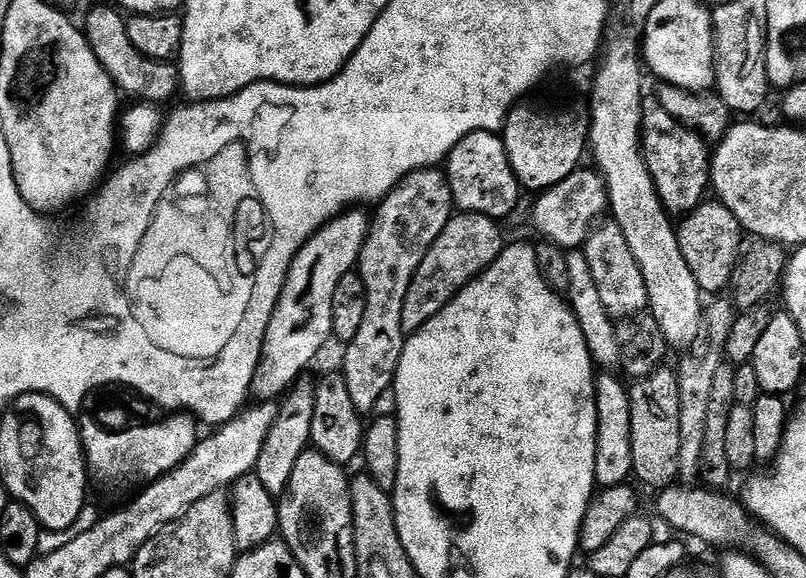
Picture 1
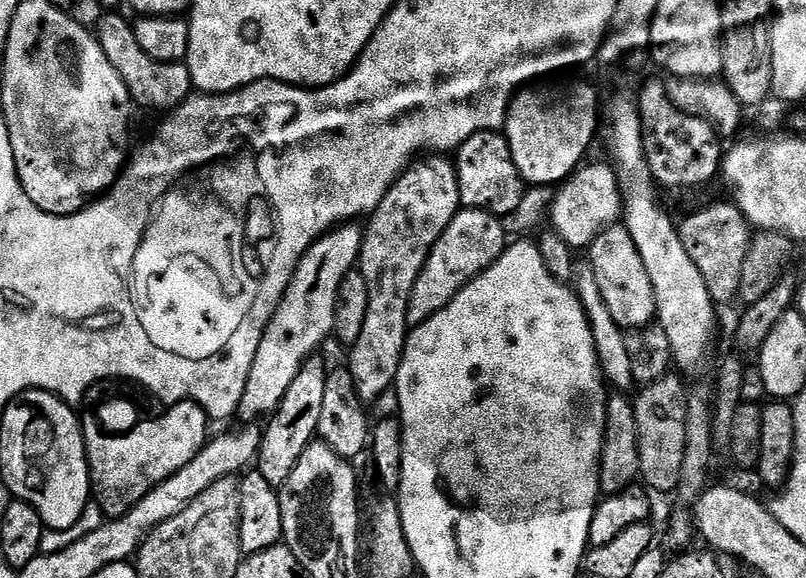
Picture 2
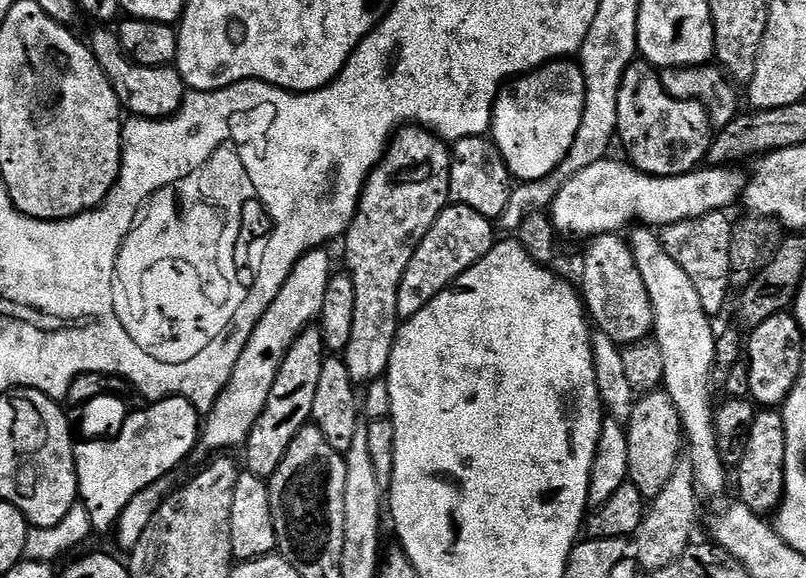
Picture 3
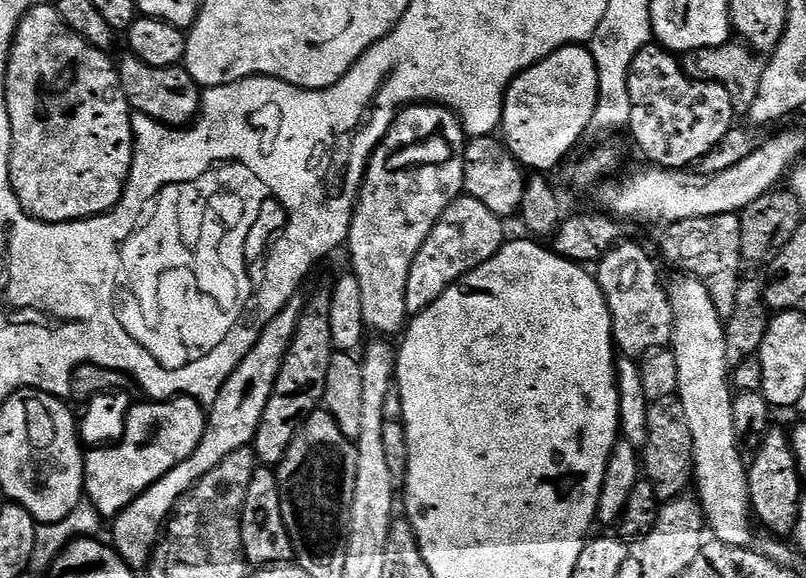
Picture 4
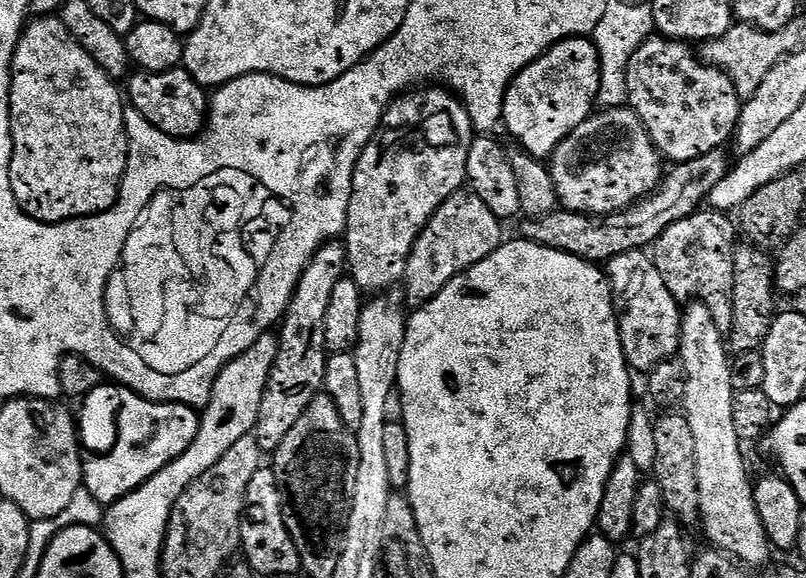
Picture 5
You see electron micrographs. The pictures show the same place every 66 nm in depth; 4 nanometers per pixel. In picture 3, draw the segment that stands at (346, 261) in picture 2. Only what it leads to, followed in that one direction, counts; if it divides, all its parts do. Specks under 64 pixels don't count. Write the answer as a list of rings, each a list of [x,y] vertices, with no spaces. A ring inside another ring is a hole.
[[[313,250],[298,261],[278,298],[274,298],[266,314],[256,324],[254,334],[250,334],[248,344],[238,358],[238,366],[234,366],[230,382],[222,390],[202,424],[203,447],[208,447],[213,454],[223,453],[223,448],[247,445],[248,435],[264,412],[266,402],[270,398],[270,390],[274,386],[274,378],[278,378],[278,370],[290,346],[294,346],[294,342],[305,328],[309,327],[324,309],[326,290],[334,275],[332,260],[326,253],[324,250]]]

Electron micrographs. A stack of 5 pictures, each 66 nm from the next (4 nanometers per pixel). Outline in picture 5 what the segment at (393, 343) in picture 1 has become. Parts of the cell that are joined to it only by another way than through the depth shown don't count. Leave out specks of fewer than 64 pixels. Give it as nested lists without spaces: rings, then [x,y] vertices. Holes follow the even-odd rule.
[[[420,86],[415,90],[409,90],[397,96],[391,104],[385,107],[384,116],[380,120],[380,125],[376,128],[376,133],[372,136],[372,141],[364,147],[356,163],[354,178],[352,179],[352,193],[350,194],[350,202],[348,203],[348,226],[345,228],[342,237],[343,243],[348,250],[347,271],[350,273],[351,280],[360,287],[361,293],[380,294],[388,290],[384,288],[392,288],[395,284],[397,287],[403,281],[404,271],[408,265],[408,259],[412,253],[414,242],[422,234],[422,230],[428,225],[430,218],[438,210],[438,206],[442,206],[442,202],[446,202],[446,198],[450,198],[465,187],[468,178],[466,174],[466,158],[470,154],[470,146],[473,139],[474,129],[470,114],[465,110],[463,103],[447,87]]]

